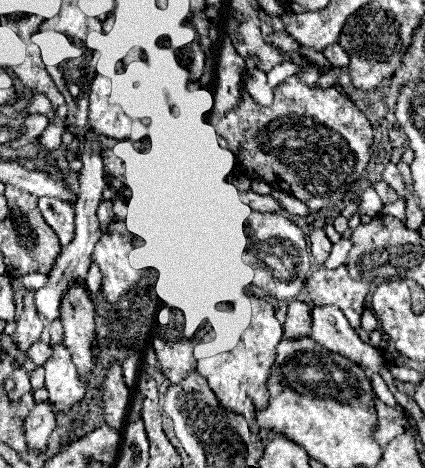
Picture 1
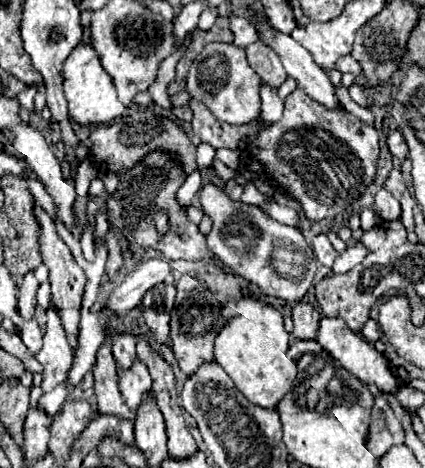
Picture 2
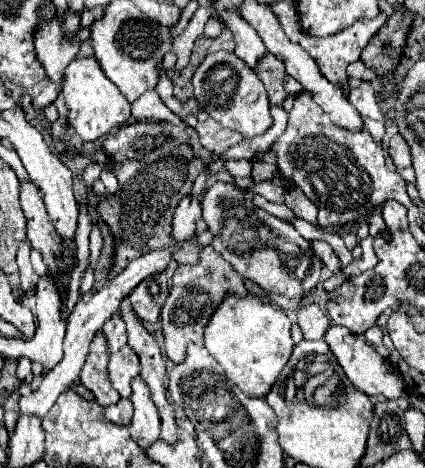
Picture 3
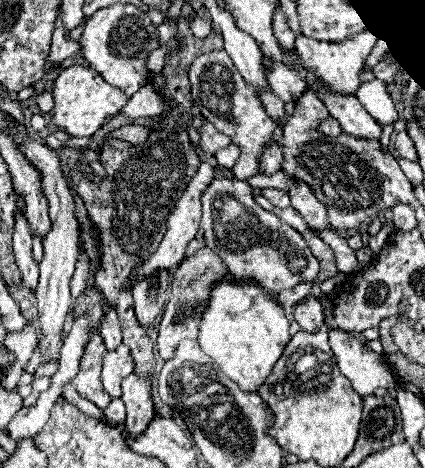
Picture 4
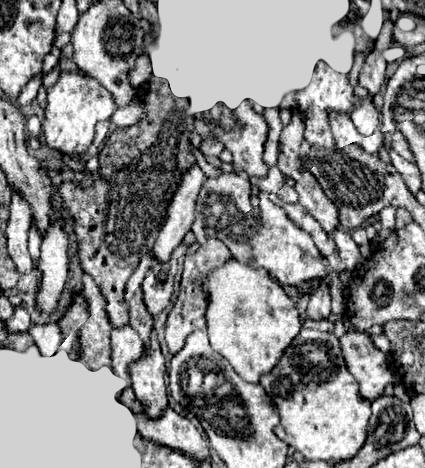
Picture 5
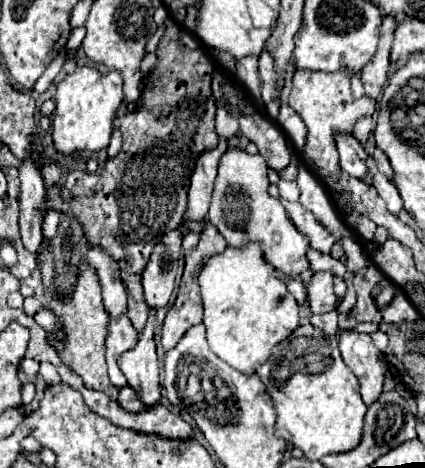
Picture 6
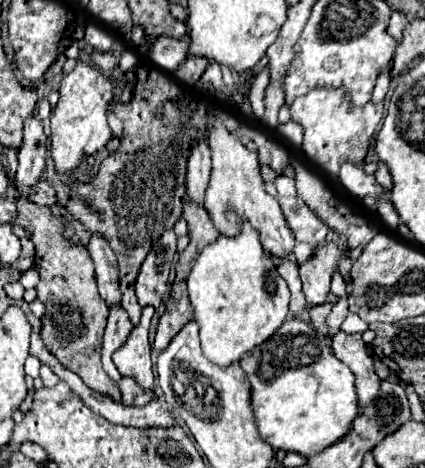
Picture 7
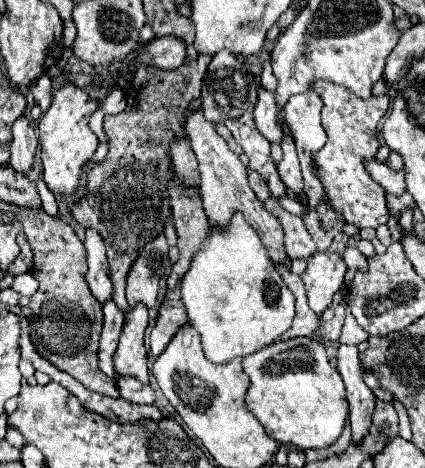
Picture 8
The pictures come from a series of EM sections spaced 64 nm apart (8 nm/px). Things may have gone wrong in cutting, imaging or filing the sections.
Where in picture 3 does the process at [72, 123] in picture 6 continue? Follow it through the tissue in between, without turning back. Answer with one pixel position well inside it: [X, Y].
[95, 105]

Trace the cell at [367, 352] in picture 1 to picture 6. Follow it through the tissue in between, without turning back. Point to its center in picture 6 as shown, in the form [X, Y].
[363, 360]

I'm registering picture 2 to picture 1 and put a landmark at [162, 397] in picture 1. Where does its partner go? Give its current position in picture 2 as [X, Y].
[185, 395]

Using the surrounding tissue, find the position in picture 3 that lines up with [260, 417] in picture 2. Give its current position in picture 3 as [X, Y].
[253, 411]

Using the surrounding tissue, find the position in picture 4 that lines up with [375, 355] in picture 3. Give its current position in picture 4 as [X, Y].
[373, 353]

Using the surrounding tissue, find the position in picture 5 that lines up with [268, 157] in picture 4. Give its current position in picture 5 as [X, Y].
[260, 158]

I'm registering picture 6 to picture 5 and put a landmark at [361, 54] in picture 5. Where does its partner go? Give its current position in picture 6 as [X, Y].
[361, 57]

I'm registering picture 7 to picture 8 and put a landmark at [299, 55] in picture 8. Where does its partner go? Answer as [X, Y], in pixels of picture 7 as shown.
[293, 79]

